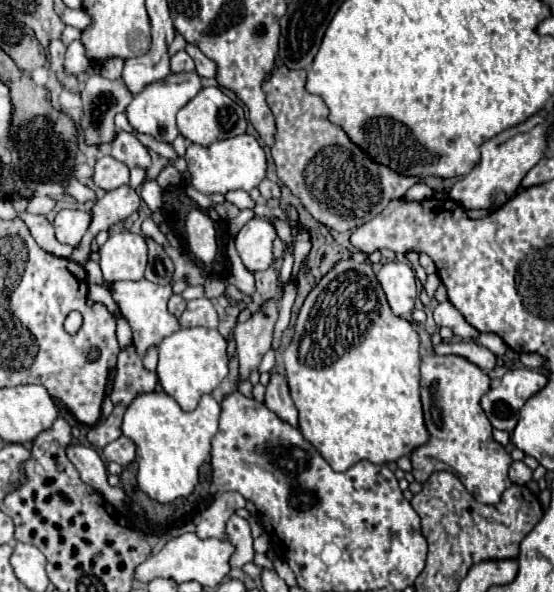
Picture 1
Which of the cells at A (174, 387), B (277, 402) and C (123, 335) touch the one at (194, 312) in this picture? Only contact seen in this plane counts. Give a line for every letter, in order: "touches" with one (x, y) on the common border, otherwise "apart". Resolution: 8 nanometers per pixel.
A: touches (199, 326)
B: apart
C: apart

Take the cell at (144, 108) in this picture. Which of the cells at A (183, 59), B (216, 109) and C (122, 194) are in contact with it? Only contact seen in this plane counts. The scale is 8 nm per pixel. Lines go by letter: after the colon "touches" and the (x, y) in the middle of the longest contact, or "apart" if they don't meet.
A: touches (182, 71)
B: touches (182, 107)
C: apart

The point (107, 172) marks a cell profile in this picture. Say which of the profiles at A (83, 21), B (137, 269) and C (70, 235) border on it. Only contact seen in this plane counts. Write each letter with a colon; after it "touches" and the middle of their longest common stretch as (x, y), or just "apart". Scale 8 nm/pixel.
A: apart
B: apart
C: apart

